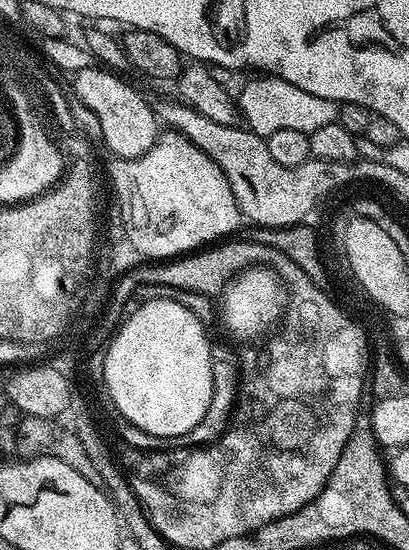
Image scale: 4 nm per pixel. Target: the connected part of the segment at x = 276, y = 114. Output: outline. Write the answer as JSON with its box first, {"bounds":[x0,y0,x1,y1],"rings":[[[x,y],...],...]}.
{"bounds":[236,74,338,137],"rings":[[[258,74],[247,79],[244,90],[236,97],[238,110],[245,127],[260,137],[267,137],[281,129],[300,130],[307,134],[320,130],[320,126],[328,126],[338,119],[338,104],[328,98],[316,98],[316,94],[308,94],[308,90],[300,90],[300,86],[292,86],[292,82],[284,82],[284,78],[269,74]]]}

